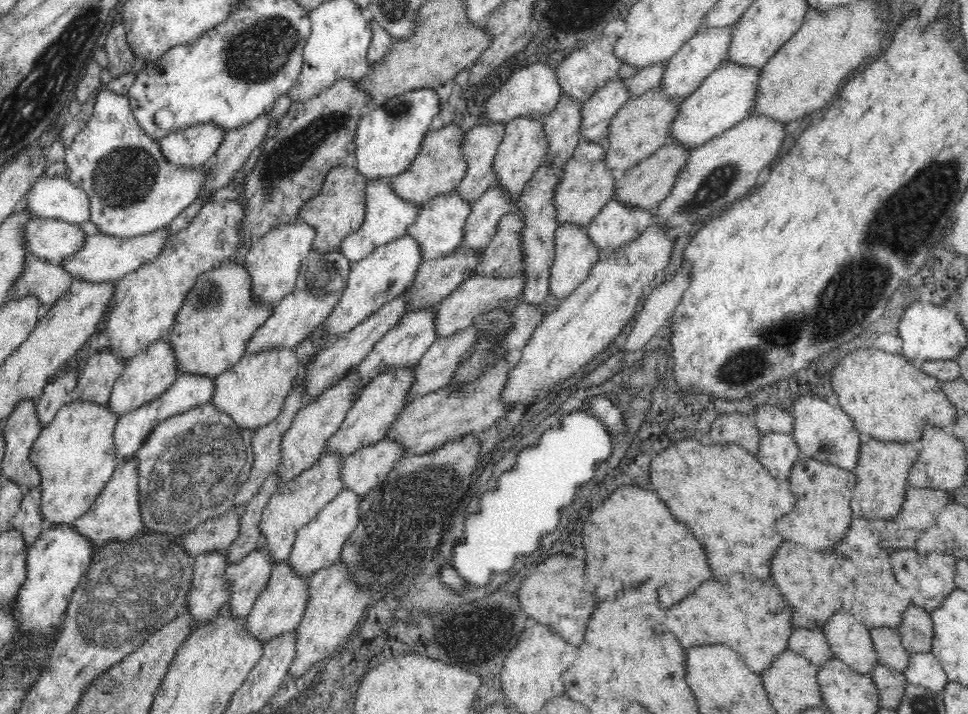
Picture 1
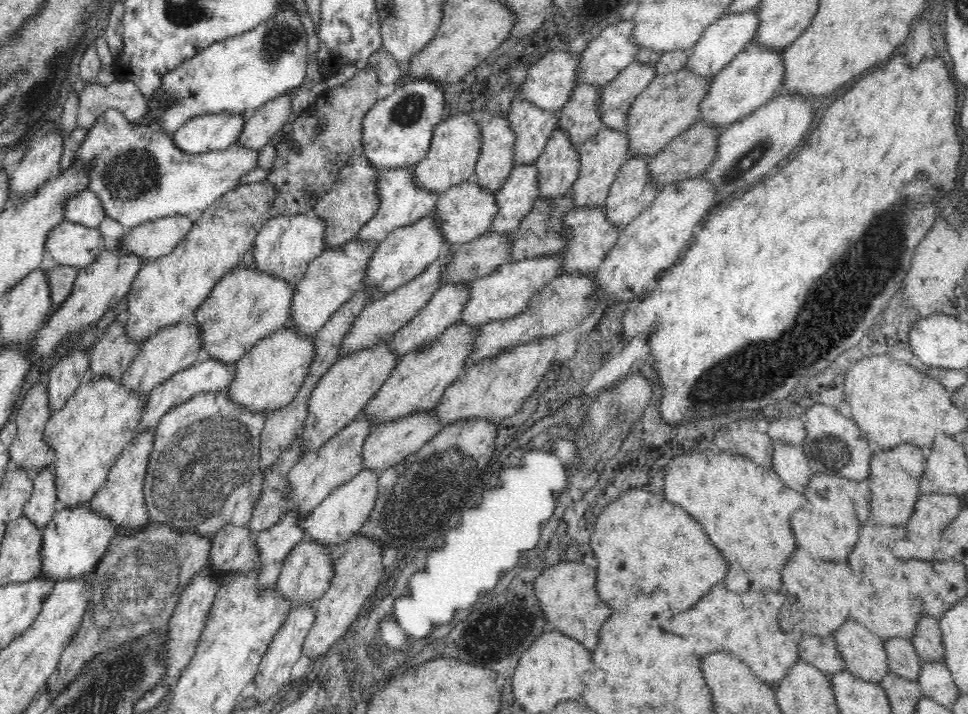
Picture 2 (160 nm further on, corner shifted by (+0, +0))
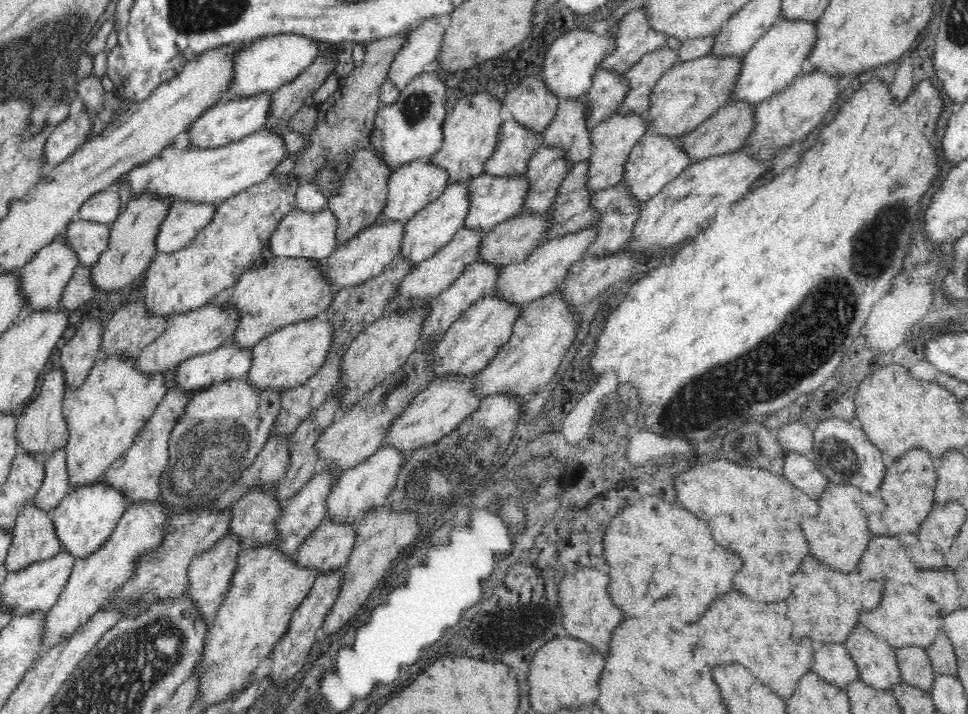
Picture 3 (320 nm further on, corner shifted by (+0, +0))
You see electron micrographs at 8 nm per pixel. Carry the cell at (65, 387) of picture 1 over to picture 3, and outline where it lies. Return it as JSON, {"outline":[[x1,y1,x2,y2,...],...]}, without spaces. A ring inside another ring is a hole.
{"outline":[[102,318,86,320,80,324,76,336,62,348,60,366,66,374,67,390,75,391,88,376,95,361,101,356]]}

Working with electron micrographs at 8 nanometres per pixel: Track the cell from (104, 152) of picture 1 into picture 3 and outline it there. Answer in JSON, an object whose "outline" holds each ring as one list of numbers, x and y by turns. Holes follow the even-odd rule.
{"outline":[[264,128,218,148,180,150,176,146,166,146,158,158,137,165,126,178,130,180,134,194,150,190,160,196,174,196,174,201,188,198,194,203,219,205,238,192,264,182,290,156,281,135,276,130]]}

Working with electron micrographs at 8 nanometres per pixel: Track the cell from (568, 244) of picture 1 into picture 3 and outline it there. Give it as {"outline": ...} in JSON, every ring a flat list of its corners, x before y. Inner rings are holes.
{"outline":[[622,183,615,184,614,187,604,188,603,191,595,191,592,194,590,206,598,214,596,222,597,237,589,246,589,254,593,258,604,258,604,256,622,249,624,244,632,238,632,229,639,219,643,204,642,200,633,198,632,195,628,194]]}

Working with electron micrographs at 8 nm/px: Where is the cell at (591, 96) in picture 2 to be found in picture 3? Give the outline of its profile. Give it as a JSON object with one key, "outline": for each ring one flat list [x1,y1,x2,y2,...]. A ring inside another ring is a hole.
{"outline":[[598,69,594,73,592,86,583,96,586,102,586,123,589,128,618,114,628,91,629,82,624,73]]}

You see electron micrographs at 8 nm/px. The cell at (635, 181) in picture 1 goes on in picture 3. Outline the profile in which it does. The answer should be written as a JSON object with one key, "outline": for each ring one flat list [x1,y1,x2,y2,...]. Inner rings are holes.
{"outline":[[731,101,722,105,714,115,682,136,681,150,685,151,685,154,689,156,692,162,739,150,740,145,745,143,745,137,748,137,749,132,753,131,753,118,756,114,756,107,749,103]]}

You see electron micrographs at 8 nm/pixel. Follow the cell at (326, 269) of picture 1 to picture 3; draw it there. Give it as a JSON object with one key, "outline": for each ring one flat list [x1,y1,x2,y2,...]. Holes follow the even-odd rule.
{"outline":[[385,219,360,231,346,241,330,257,323,260,322,277,329,280,336,290,355,287,364,281,378,276,396,258,401,258,401,241,405,233,406,221,389,222]]}

